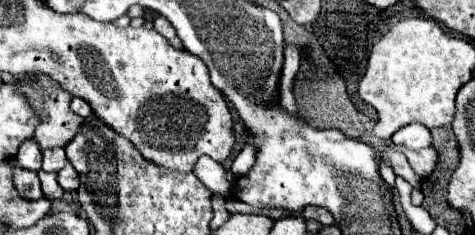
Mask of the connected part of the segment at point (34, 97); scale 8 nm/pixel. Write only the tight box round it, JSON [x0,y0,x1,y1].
[18,76,84,150]

